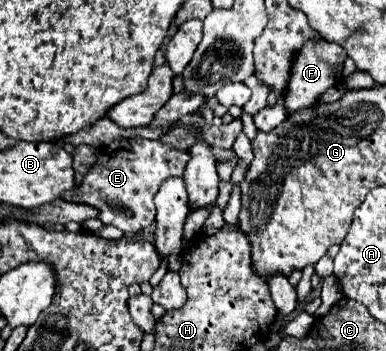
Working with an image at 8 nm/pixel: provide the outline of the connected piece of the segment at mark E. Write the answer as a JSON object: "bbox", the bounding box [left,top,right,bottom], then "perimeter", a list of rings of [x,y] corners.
{"bbox":[61,138,187,236],"perimeter":[[[131,138],[129,148],[113,148],[107,152],[101,150],[99,160],[85,174],[81,186],[65,192],[61,198],[99,208],[99,220],[103,224],[119,228],[125,236],[133,236],[155,220],[153,196],[157,194],[163,180],[171,176],[183,176],[187,160],[187,150],[171,148],[159,140]]]}

